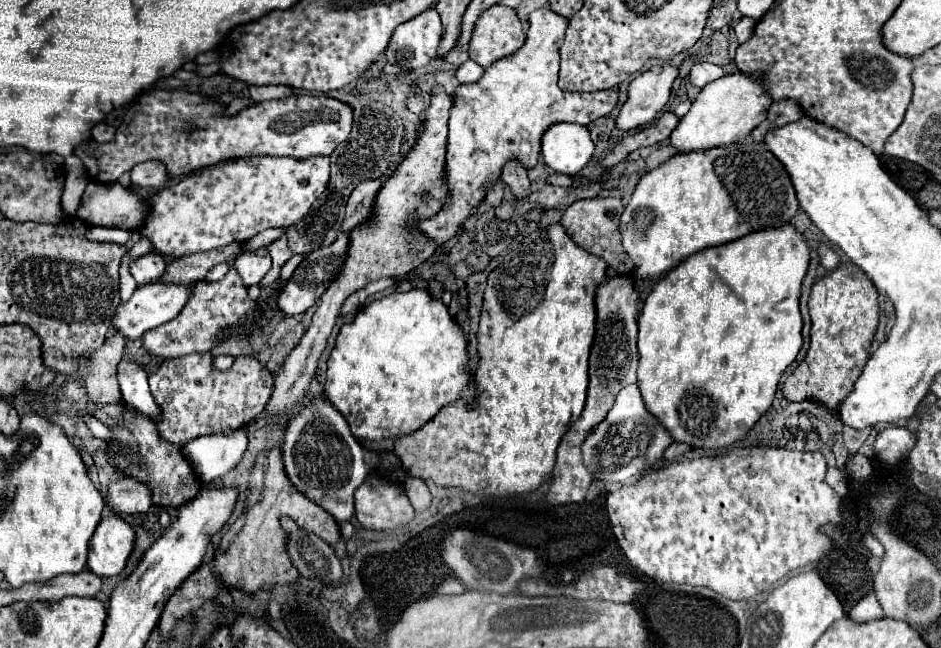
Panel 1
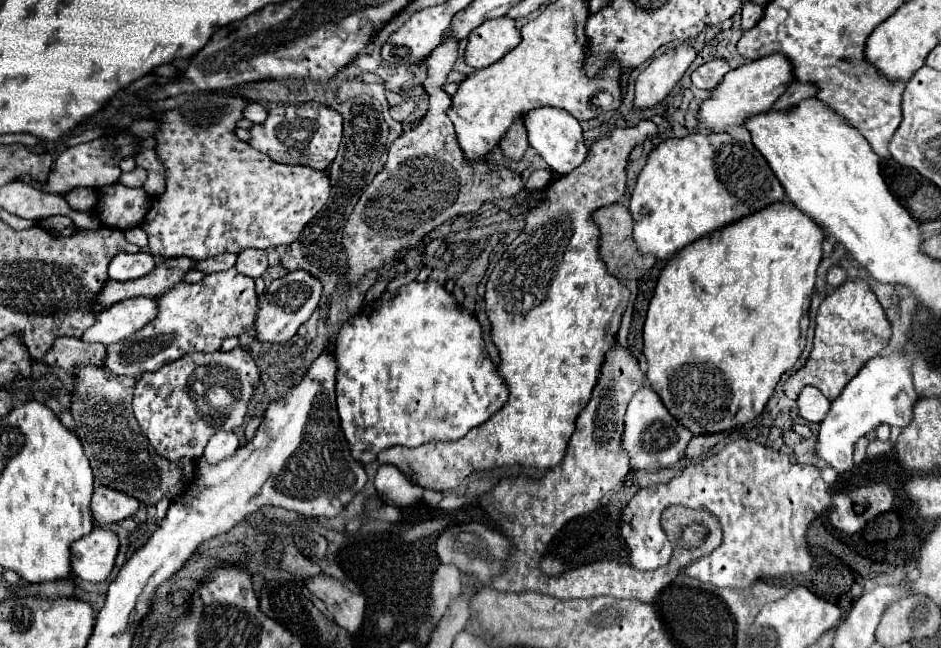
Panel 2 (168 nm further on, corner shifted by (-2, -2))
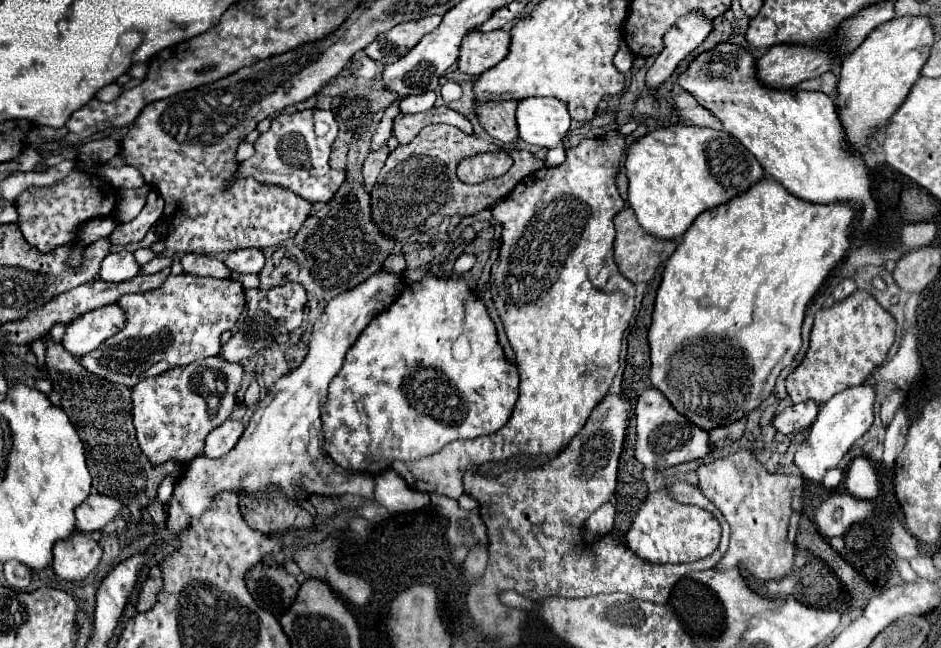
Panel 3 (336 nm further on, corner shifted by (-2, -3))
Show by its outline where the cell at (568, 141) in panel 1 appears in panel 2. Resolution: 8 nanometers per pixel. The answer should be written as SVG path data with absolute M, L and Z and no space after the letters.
M537 107L529 113L525 113L523 123L527 127L529 145L537 149L537 153L545 159L545 163L551 167L553 173L567 175L575 167L579 167L585 161L587 147L583 143L583 131L575 117L565 113L565 109L559 107Z

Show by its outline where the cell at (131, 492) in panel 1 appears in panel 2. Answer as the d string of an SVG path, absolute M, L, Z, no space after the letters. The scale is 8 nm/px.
M99 487L93 491L91 515L97 525L119 523L131 517L137 509L139 509L139 501L121 491L115 491L109 487Z

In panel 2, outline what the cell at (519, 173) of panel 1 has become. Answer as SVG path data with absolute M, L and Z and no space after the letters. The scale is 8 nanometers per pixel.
M517 119L513 123L513 127L509 127L509 131L505 133L505 137L503 137L503 141L501 141L499 147L503 149L505 157L509 157L513 161L519 161L523 157L525 149L529 147L529 143L527 143L527 131L525 131L523 121Z

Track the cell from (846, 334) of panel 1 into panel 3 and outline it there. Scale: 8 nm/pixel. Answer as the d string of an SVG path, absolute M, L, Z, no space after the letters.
M855 290L841 302L823 308L815 314L811 344L803 362L785 380L793 402L815 400L825 404L837 392L865 382L871 372L887 358L895 342L895 320L883 310L867 290Z

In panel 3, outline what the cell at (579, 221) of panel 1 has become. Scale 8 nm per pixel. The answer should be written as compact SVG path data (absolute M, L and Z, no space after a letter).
M623 208L617 216L615 216L615 262L621 270L621 274L625 278L629 278L631 282L649 282L653 278L653 274L657 272L659 264L665 262L677 246L677 240L657 240L657 238L643 238L645 232L641 232L641 226L637 224L633 210L631 208Z

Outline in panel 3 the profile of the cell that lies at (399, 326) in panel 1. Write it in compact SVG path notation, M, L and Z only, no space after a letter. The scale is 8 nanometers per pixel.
M427 276L419 282L407 284L403 292L397 296L397 300L379 316L375 316L369 326L359 334L355 344L347 350L345 354L345 364L339 370L339 374L333 378L329 384L329 400L323 412L325 420L325 448L331 454L331 458L343 466L349 468L351 472L369 472L369 474L379 474L391 466L393 460L417 460L429 454L439 452L443 446L447 446L453 440L461 438L477 438L483 434L497 432L511 416L511 410L517 402L519 396L519 374L513 366L513 388L511 388L511 364L505 360L501 346L497 344L497 332L495 324L491 322L485 304L471 294L467 284L459 278L435 278Z

